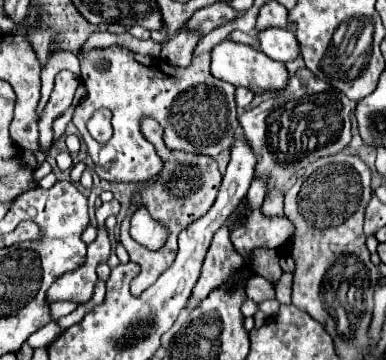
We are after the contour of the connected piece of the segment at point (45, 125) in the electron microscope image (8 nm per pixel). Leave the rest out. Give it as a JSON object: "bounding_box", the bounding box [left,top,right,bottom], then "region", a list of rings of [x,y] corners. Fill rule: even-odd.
{"bounding_box":[40,71,78,149],"region":[[[60,71],[54,81],[54,91],[50,95],[50,101],[46,103],[42,115],[40,115],[40,143],[44,149],[50,147],[52,143],[52,123],[58,119],[74,99],[74,91],[78,87],[78,77],[70,71]]]}

